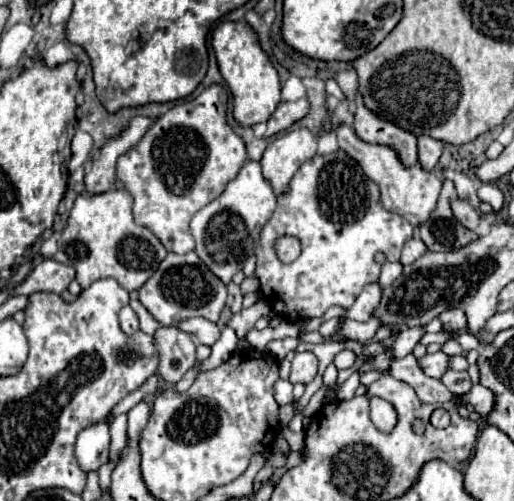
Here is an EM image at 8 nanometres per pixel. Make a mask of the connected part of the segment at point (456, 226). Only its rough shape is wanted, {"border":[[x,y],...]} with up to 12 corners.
{"border":[[445,181],[431,217],[419,225],[429,251],[461,249],[477,237],[451,213]]}

